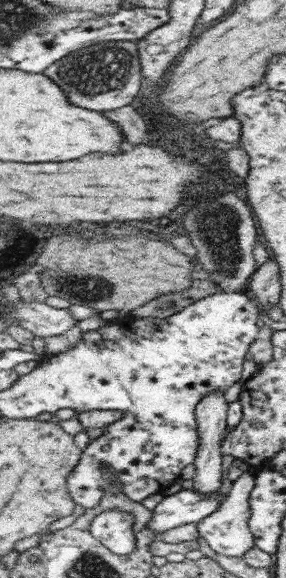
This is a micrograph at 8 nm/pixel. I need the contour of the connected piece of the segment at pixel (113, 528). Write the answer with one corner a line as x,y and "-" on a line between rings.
105,510
95,517
91,524
91,533
107,549
115,554
131,554
138,545
138,538
133,530
135,515
124,510

